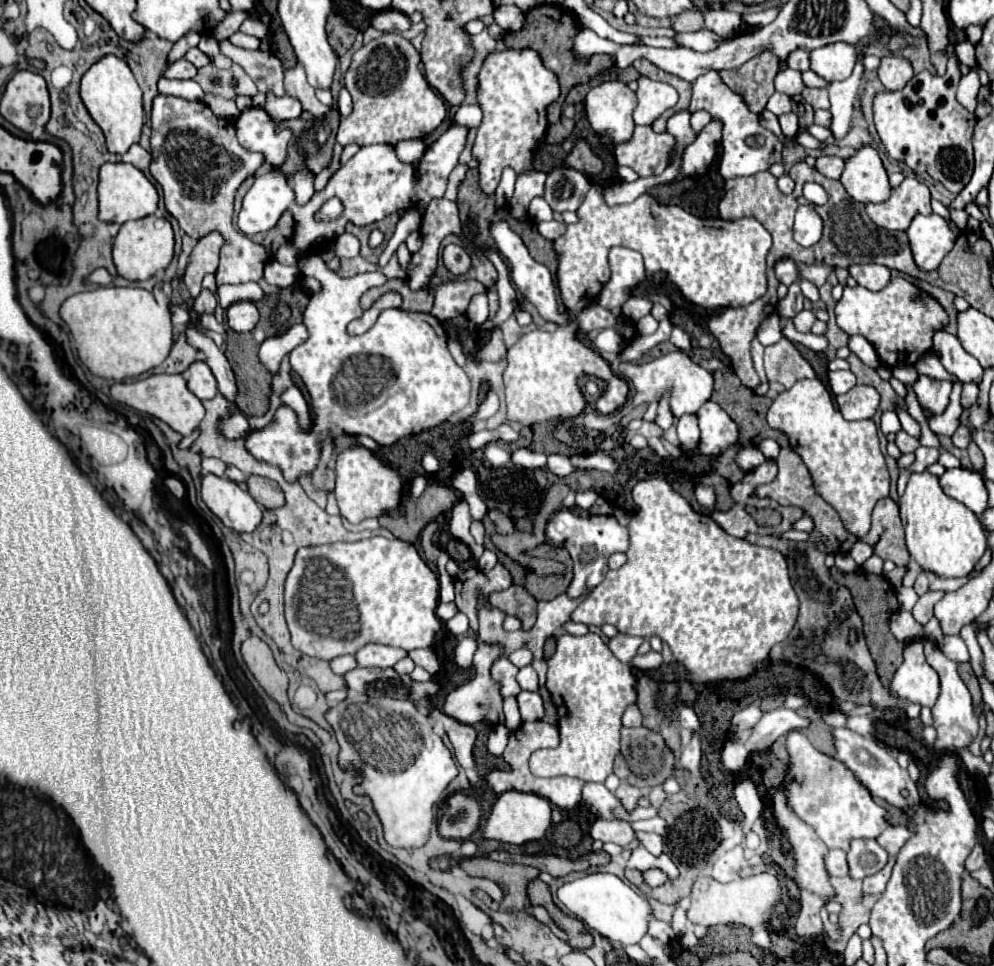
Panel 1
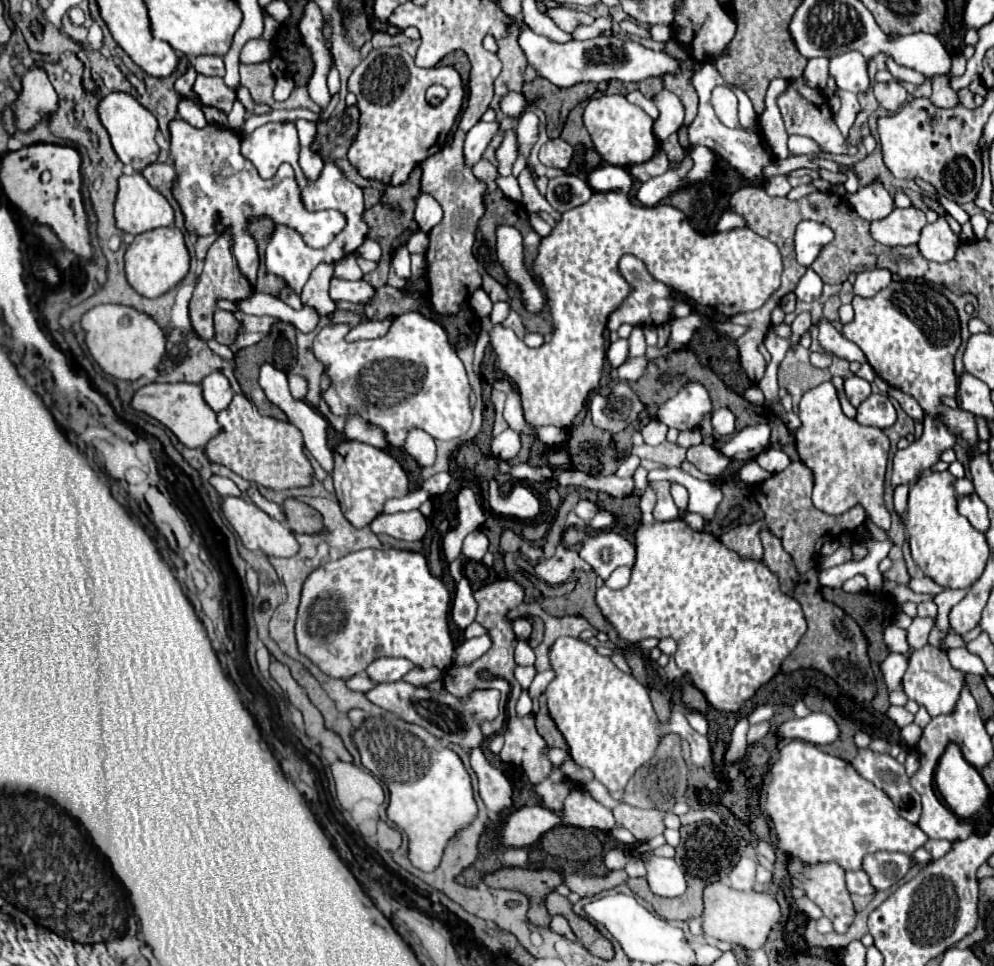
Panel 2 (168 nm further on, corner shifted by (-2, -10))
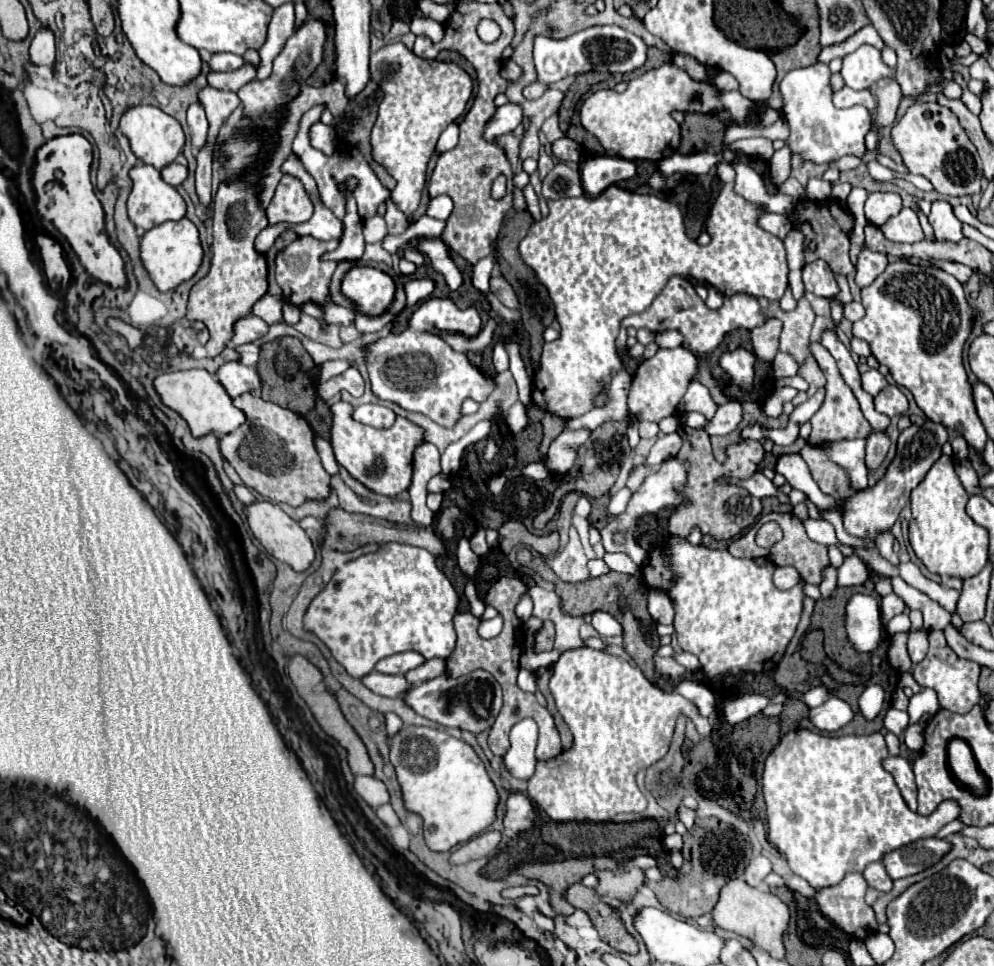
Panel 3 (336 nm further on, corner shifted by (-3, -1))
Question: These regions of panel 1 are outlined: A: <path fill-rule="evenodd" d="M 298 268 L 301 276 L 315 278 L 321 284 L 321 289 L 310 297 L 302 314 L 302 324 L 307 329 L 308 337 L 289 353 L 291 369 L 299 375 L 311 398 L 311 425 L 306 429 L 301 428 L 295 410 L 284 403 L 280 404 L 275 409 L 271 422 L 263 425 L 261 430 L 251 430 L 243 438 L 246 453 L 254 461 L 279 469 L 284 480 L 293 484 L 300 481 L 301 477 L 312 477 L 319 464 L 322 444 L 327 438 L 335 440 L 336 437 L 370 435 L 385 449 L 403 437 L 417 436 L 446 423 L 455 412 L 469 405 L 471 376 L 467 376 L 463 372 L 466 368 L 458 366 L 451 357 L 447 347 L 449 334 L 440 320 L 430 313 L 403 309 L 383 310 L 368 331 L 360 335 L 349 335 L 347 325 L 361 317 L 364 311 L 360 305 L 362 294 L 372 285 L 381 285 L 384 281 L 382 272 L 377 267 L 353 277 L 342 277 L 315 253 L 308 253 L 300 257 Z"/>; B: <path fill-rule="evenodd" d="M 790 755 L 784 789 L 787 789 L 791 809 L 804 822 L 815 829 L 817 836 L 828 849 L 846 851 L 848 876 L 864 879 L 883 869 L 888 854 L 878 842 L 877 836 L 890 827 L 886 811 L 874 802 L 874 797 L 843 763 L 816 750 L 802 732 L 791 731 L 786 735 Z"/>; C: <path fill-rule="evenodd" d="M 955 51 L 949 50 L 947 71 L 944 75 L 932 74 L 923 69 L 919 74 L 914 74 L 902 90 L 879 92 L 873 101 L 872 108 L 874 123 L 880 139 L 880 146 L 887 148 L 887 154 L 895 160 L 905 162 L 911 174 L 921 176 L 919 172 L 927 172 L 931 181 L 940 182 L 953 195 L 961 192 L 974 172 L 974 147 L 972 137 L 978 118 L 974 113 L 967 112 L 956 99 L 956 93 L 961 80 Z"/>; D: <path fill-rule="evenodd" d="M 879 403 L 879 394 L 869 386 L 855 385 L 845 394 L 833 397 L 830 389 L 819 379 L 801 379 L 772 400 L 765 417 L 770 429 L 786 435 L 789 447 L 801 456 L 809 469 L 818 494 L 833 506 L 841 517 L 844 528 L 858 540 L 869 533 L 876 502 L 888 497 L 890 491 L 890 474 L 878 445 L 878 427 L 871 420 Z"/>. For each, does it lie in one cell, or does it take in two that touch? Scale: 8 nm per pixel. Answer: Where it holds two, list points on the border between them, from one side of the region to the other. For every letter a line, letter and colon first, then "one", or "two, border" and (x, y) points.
A: one
B: two, border (875, 839), (855, 838), (849, 844), (848, 851)
C: one
D: two, border (833, 397), (838, 412), (845, 419), (870, 419)

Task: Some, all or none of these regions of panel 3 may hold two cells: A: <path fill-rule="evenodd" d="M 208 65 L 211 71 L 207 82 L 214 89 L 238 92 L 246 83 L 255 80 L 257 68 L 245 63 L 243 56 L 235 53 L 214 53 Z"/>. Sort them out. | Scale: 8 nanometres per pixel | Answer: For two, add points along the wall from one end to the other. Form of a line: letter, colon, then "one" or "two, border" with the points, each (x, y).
A: two, border (245, 63), (233, 70), (211, 71)

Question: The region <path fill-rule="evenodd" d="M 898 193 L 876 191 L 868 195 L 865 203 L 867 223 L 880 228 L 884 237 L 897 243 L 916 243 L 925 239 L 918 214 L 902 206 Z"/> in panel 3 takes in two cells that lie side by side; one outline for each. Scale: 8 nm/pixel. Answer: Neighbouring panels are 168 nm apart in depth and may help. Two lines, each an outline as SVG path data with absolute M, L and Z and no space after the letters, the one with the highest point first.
M876 191L868 195L865 203L865 214L867 223L872 223L880 228L888 222L900 209L902 209L902 199L898 193L892 191Z
M902 207L880 226L880 231L886 239L897 243L916 243L925 239L918 214L910 207Z

